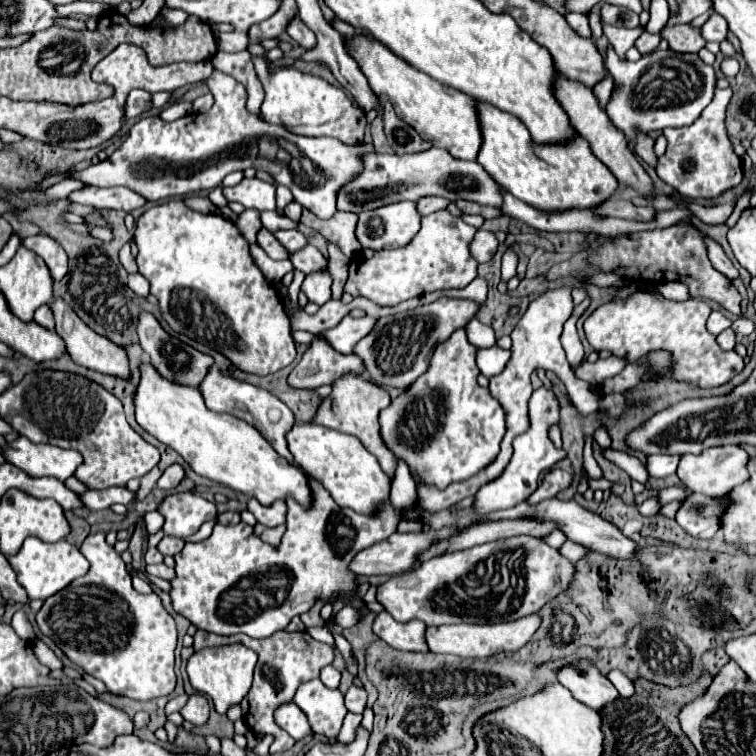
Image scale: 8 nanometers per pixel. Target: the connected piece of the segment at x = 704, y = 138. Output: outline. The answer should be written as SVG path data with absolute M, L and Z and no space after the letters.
M716 88L714 100L704 108L704 112L690 126L682 128L666 128L662 134L668 140L666 154L658 160L656 174L674 190L678 190L686 198L718 198L724 190L734 188L742 182L744 170L742 160L734 154L732 144L726 134L724 118L726 106L732 98L732 90Z

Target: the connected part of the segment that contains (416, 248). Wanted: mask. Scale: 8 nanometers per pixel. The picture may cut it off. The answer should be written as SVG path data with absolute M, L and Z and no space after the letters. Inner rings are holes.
M448 210L422 218L422 228L414 240L396 250L360 250L350 262L350 274L344 286L352 298L364 296L382 306L394 306L424 292L464 288L478 276L478 262L470 254L470 242L476 228Z

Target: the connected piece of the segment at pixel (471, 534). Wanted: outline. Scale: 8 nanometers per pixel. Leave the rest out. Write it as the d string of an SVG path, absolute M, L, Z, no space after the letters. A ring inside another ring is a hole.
M486 522L486 524L470 526L446 540L434 542L430 548L418 554L418 562L424 562L454 550L466 550L472 546L480 546L480 544L488 544L488 542L496 542L496 540L504 540L504 538L512 538L520 534L542 538L550 534L552 530L554 530L554 524L542 526L542 522Z

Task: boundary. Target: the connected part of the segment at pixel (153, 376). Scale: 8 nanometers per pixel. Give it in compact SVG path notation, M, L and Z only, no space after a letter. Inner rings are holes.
M148 360L140 366L134 410L136 422L162 444L176 450L198 476L258 498L266 506L274 500L286 500L290 494L302 506L310 504L310 490L304 474L290 466L250 424L230 414L208 410L198 388L162 378Z

